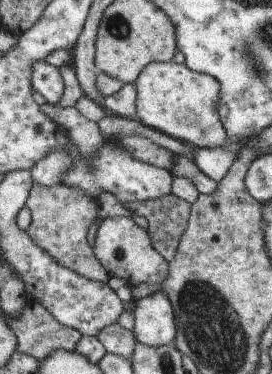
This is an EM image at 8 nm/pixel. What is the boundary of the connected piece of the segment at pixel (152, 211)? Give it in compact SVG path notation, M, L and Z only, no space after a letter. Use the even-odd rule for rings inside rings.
M171 192L159 199L123 204L131 214L148 220L152 248L170 262L189 217L189 204Z

